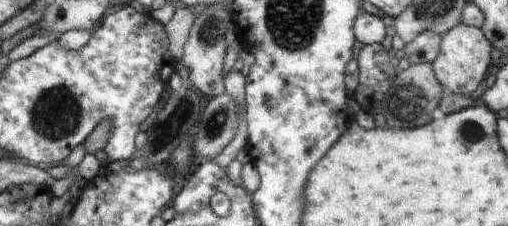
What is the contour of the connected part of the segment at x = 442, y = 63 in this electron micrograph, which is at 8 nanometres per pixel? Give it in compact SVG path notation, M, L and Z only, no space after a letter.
M458 23L451 31L441 36L437 57L431 63L436 76L447 92L469 95L475 88L479 88L479 82L483 80L489 68L489 54L492 46L483 34L479 27Z

